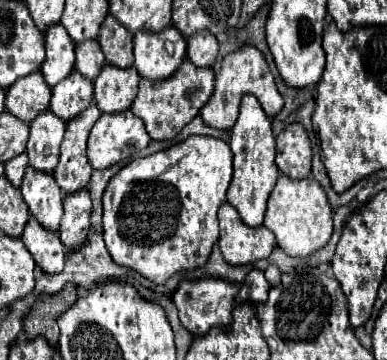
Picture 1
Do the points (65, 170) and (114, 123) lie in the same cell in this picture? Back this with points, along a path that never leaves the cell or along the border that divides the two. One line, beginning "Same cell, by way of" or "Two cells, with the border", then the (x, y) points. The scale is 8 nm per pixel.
Two cells, with the border (93, 170), (87, 158), (87, 142), (90, 131), (94, 123), (100, 118), (101, 113)

